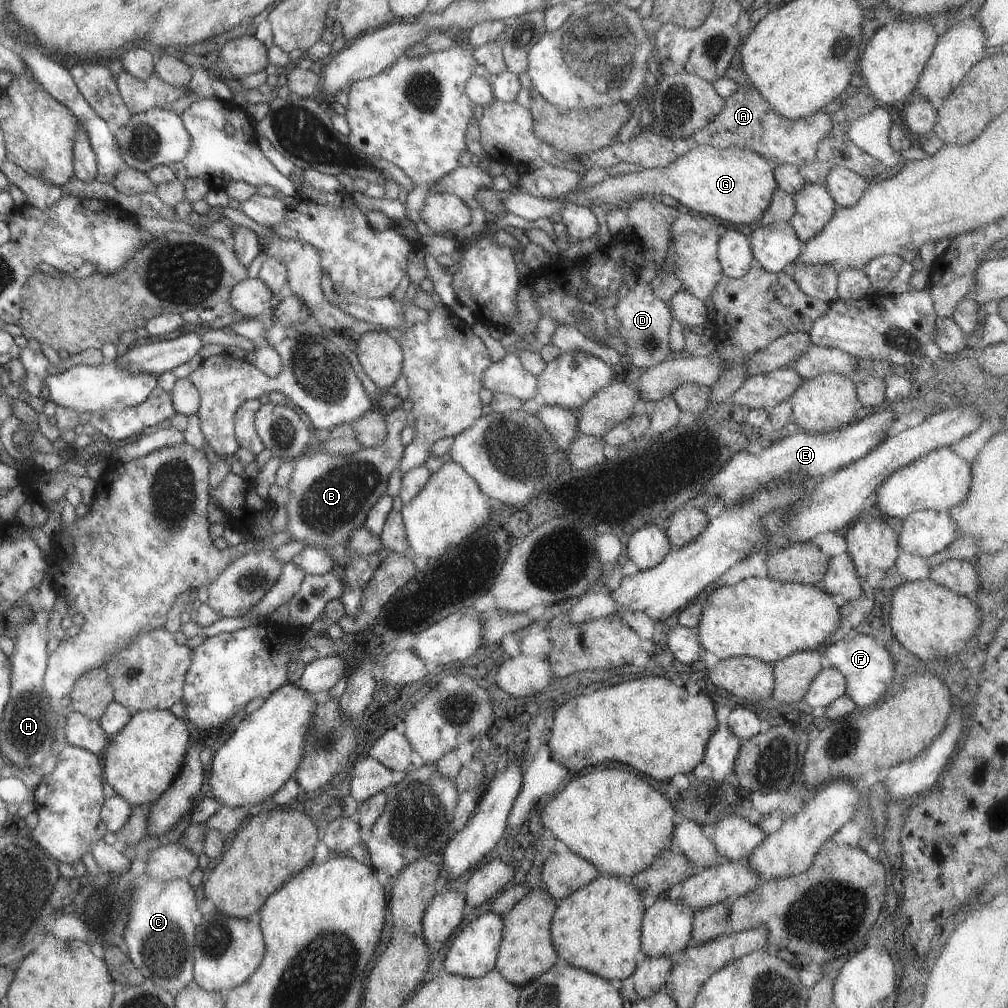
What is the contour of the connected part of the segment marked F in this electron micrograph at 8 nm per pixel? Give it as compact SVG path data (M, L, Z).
M852 634L838 640L827 646L824 656L829 660L830 666L845 679L845 695L861 708L878 703L895 675L895 664L891 654L882 645L877 645L872 635Z

